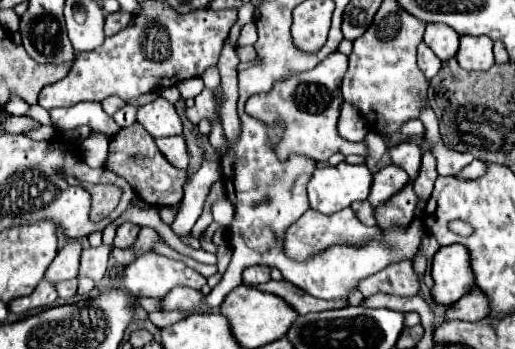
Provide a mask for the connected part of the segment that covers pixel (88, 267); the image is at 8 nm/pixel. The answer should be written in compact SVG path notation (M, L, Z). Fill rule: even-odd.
M98 246L98 248L84 248L82 250L82 260L80 260L80 276L88 276L92 278L94 282L100 282L106 274L106 262L108 262L108 256L110 256L110 250L112 246Z

